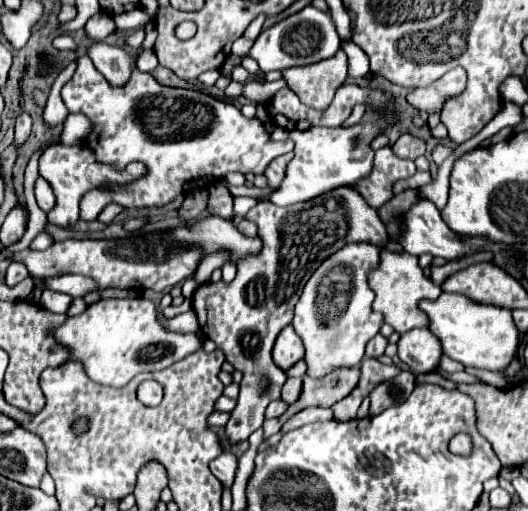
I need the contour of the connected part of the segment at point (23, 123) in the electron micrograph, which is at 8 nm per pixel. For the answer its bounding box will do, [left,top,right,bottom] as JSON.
[16,113,32,145]

